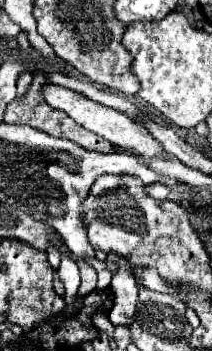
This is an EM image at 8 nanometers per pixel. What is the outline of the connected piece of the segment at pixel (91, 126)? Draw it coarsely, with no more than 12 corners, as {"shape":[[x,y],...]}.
{"shape":[[45,83],[47,105],[91,133],[145,157],[165,155],[127,115]]}

